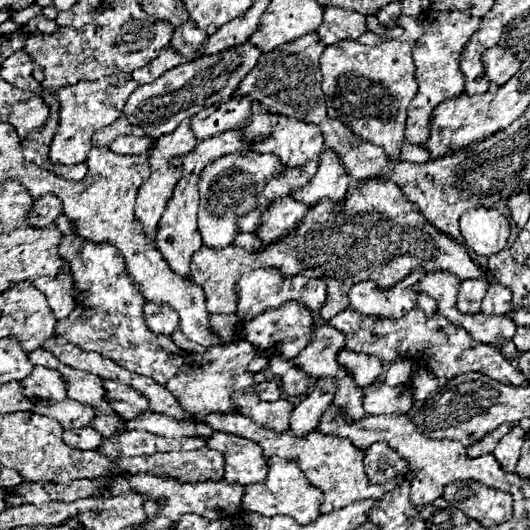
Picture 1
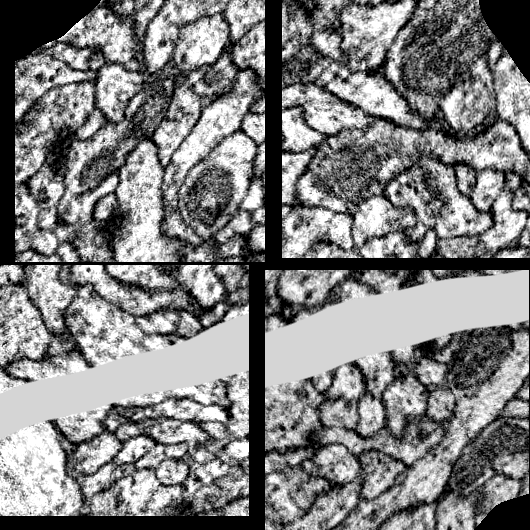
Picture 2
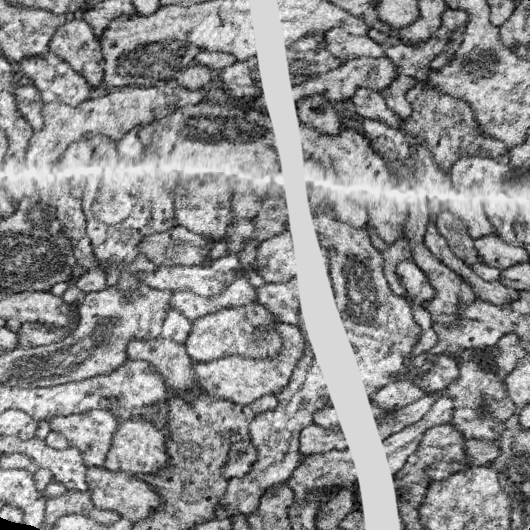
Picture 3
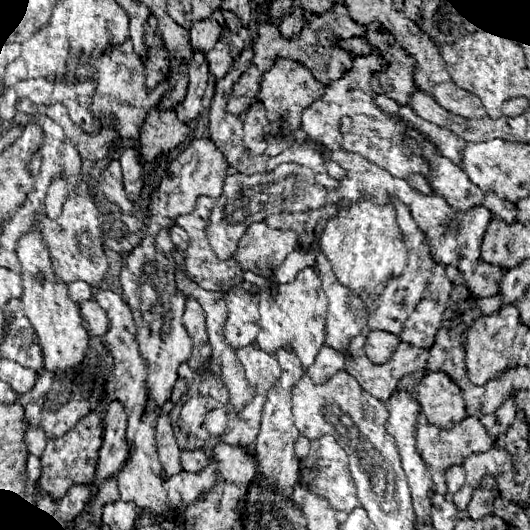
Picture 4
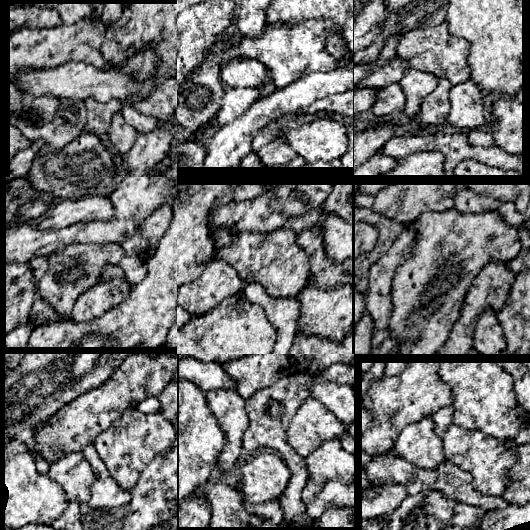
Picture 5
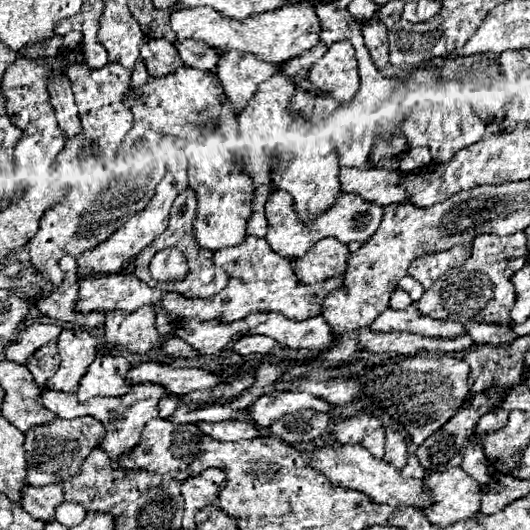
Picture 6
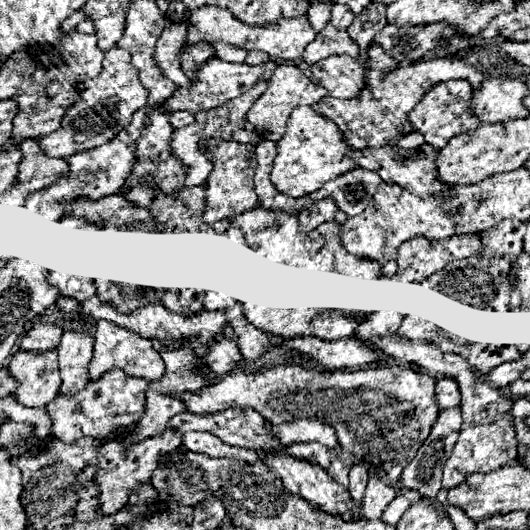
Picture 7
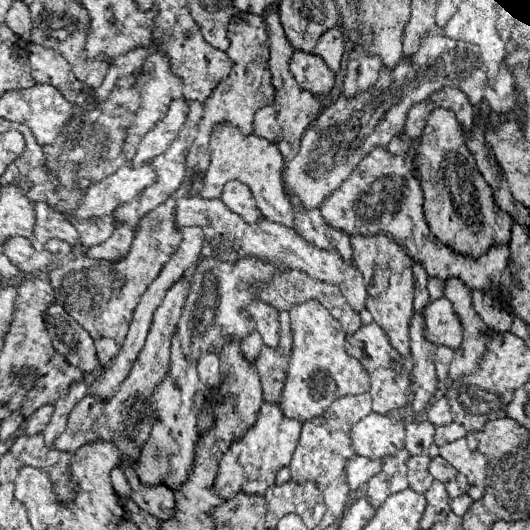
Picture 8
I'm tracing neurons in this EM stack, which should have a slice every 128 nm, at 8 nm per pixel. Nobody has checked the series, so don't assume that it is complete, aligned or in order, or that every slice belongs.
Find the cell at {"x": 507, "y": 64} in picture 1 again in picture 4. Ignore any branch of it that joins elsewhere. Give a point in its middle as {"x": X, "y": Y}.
{"x": 356, "y": 524}

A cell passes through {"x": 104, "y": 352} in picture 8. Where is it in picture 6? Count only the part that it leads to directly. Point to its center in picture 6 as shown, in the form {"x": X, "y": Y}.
{"x": 503, "y": 365}

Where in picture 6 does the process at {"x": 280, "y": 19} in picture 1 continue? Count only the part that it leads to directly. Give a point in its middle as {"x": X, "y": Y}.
{"x": 338, "y": 74}

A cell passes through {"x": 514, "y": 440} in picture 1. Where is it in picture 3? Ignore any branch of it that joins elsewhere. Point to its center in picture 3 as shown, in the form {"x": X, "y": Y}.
{"x": 104, "y": 11}

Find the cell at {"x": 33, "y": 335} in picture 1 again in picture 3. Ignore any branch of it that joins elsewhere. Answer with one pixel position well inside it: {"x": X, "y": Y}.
{"x": 478, "y": 325}

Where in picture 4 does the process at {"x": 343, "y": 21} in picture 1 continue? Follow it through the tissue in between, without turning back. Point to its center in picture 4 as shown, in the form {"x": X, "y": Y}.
{"x": 438, "y": 447}

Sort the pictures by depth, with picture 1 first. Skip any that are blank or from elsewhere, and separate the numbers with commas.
1, 2, 3, 4, 5, 6, 7, 8

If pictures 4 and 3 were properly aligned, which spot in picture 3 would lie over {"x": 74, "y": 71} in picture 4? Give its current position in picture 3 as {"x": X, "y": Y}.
{"x": 474, "y": 76}

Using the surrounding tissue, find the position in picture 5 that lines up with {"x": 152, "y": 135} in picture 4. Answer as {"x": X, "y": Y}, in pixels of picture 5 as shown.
{"x": 307, "y": 82}

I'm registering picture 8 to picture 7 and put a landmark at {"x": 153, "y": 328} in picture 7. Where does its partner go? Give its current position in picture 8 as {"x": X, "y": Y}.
{"x": 286, "y": 154}

